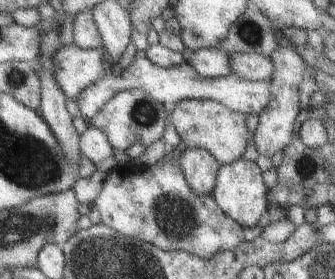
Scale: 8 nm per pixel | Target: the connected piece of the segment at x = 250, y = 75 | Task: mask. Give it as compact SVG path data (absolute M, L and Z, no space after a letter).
M232 52L229 55L231 73L248 81L269 81L272 77L273 63L268 56L259 53L247 54Z

